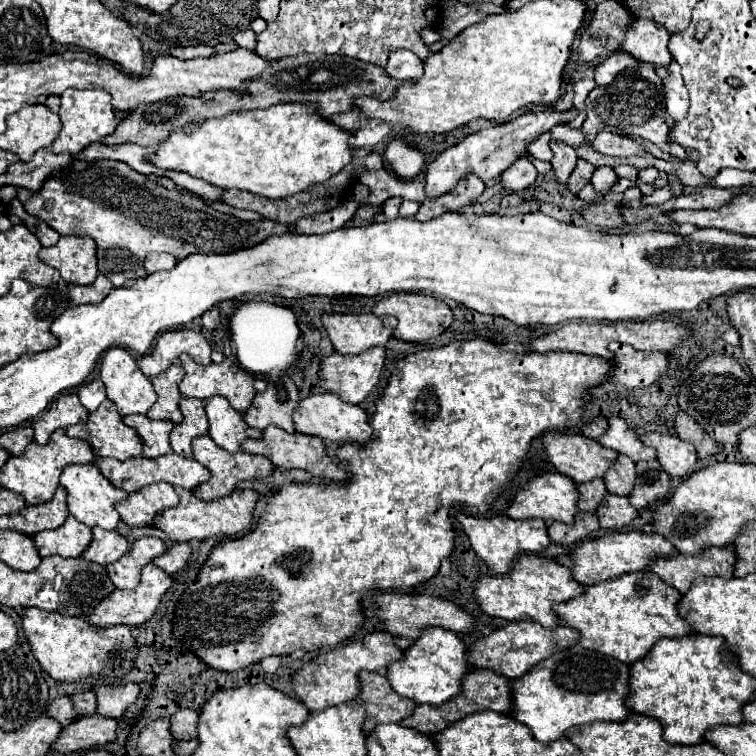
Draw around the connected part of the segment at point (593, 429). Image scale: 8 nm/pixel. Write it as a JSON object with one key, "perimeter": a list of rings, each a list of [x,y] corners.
{"perimeter":[[[594,418],[592,422],[588,422],[588,424],[584,424],[584,426],[580,428],[580,432],[582,432],[584,436],[590,436],[590,438],[594,438],[594,440],[598,440],[606,430],[608,430],[608,420],[604,420],[604,418]]]}

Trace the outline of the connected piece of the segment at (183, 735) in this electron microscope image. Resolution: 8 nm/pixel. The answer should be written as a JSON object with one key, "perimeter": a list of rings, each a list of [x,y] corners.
{"perimeter":[[[180,710],[170,720],[176,740],[192,740],[198,736],[198,710]]]}

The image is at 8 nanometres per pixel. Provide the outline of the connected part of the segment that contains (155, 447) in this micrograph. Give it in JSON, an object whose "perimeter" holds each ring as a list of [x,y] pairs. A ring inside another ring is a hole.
{"perimeter":[[[132,414],[126,416],[124,422],[132,426],[144,440],[144,456],[146,458],[158,458],[166,456],[170,452],[170,432],[176,426],[170,420],[152,420],[144,414]]]}

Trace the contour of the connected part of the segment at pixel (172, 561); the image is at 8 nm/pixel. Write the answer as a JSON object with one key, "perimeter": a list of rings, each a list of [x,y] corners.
{"perimeter":[[[182,542],[182,544],[176,544],[174,548],[170,548],[168,552],[164,552],[164,556],[158,556],[154,560],[154,564],[158,568],[166,570],[168,574],[176,574],[176,572],[184,570],[188,560],[190,560],[190,544]]]}

